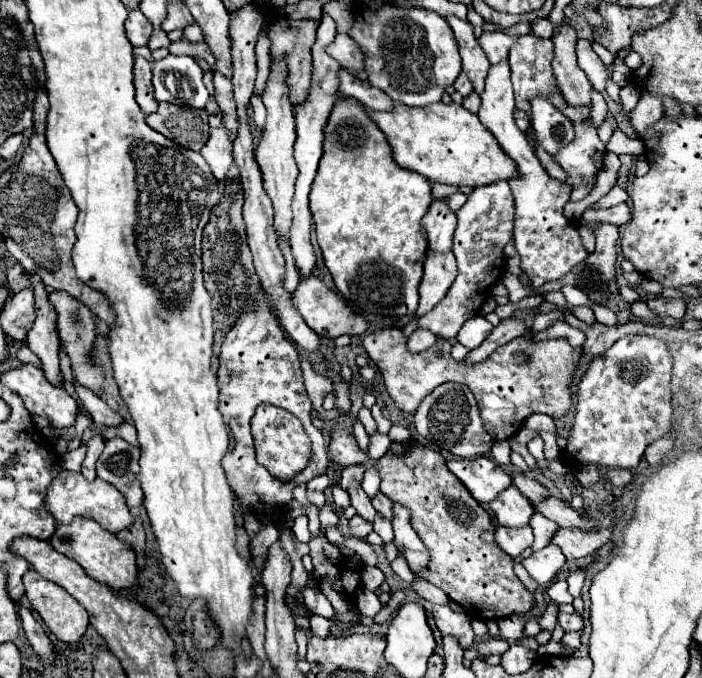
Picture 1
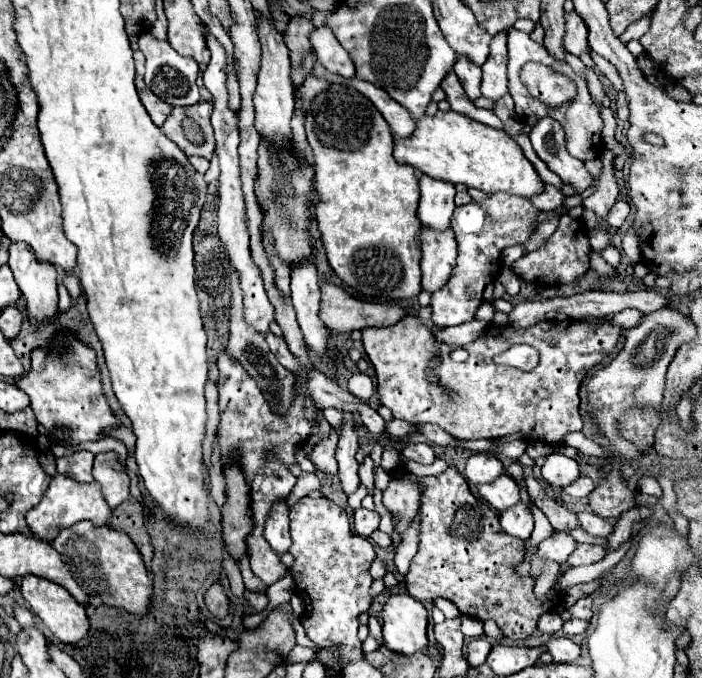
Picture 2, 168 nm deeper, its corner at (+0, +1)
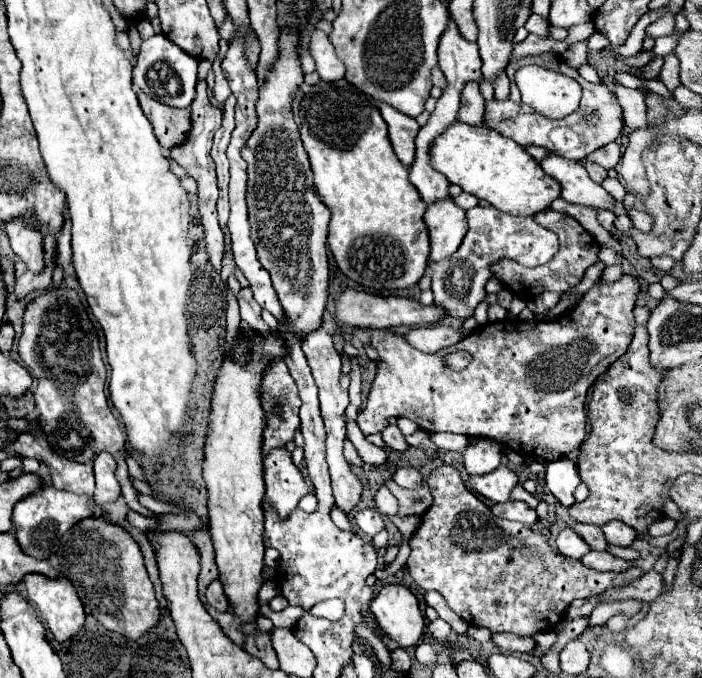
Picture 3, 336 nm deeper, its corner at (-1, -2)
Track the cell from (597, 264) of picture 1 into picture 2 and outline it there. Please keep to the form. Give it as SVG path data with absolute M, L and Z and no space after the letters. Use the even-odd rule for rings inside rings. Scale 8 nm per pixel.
M606 151L602 155L602 171L598 175L598 187L590 197L586 197L582 201L582 205L590 207L600 219L604 219L604 215L610 211L610 207L614 205L614 201L618 197L618 185L614 179L612 161L614 161L614 155L610 151Z

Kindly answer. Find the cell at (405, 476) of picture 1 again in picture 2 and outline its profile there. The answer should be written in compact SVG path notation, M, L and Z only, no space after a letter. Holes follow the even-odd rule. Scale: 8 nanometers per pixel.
M456 467L440 473L440 477L414 477L422 491L422 525L420 547L410 563L406 575L406 589L418 601L432 601L436 597L450 599L462 615L476 617L480 621L496 621L504 637L526 639L536 629L540 615L554 611L562 603L562 595L574 599L586 597L600 587L600 579L590 583L578 583L558 591L554 585L548 599L534 595L534 579L520 577L516 567L524 563L526 545L516 537L502 533L498 515L488 505L480 503L468 489L466 479Z

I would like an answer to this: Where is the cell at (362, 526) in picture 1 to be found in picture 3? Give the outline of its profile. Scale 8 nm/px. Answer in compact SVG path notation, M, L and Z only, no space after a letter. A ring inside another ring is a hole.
M359 510L355 514L355 524L369 538L373 538L377 532L381 532L385 528L383 518L381 518L381 514L377 510Z

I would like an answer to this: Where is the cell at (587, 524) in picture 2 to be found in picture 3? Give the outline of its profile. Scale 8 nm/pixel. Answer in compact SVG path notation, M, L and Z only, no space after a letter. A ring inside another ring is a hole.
M607 522L601 526L609 544L615 546L629 546L635 540L635 530L623 522Z

